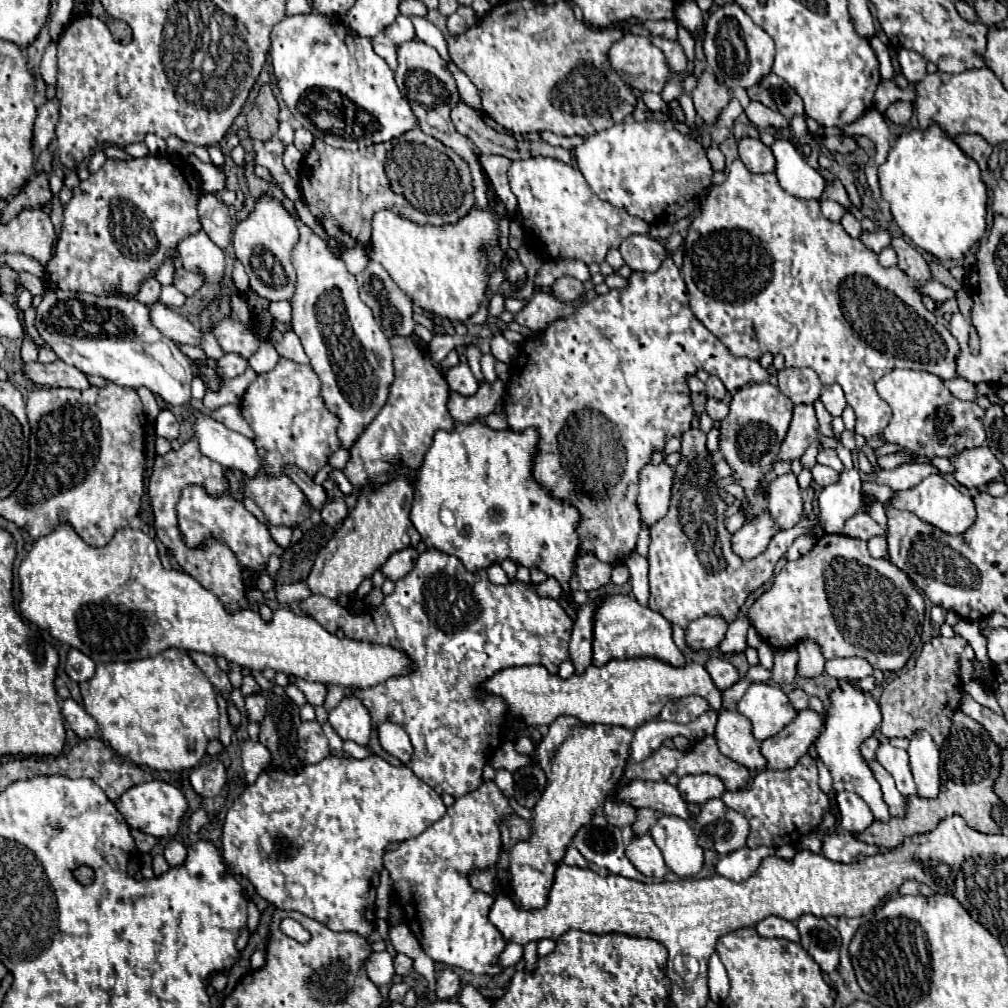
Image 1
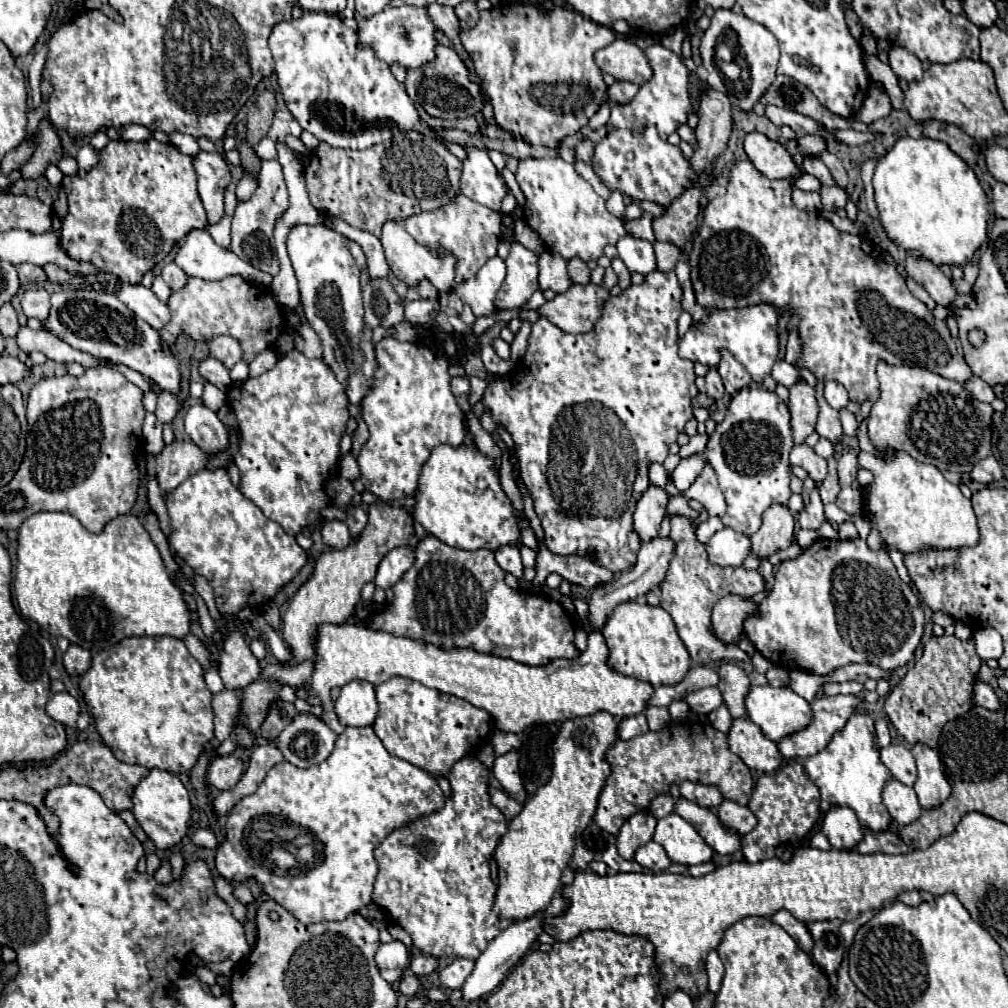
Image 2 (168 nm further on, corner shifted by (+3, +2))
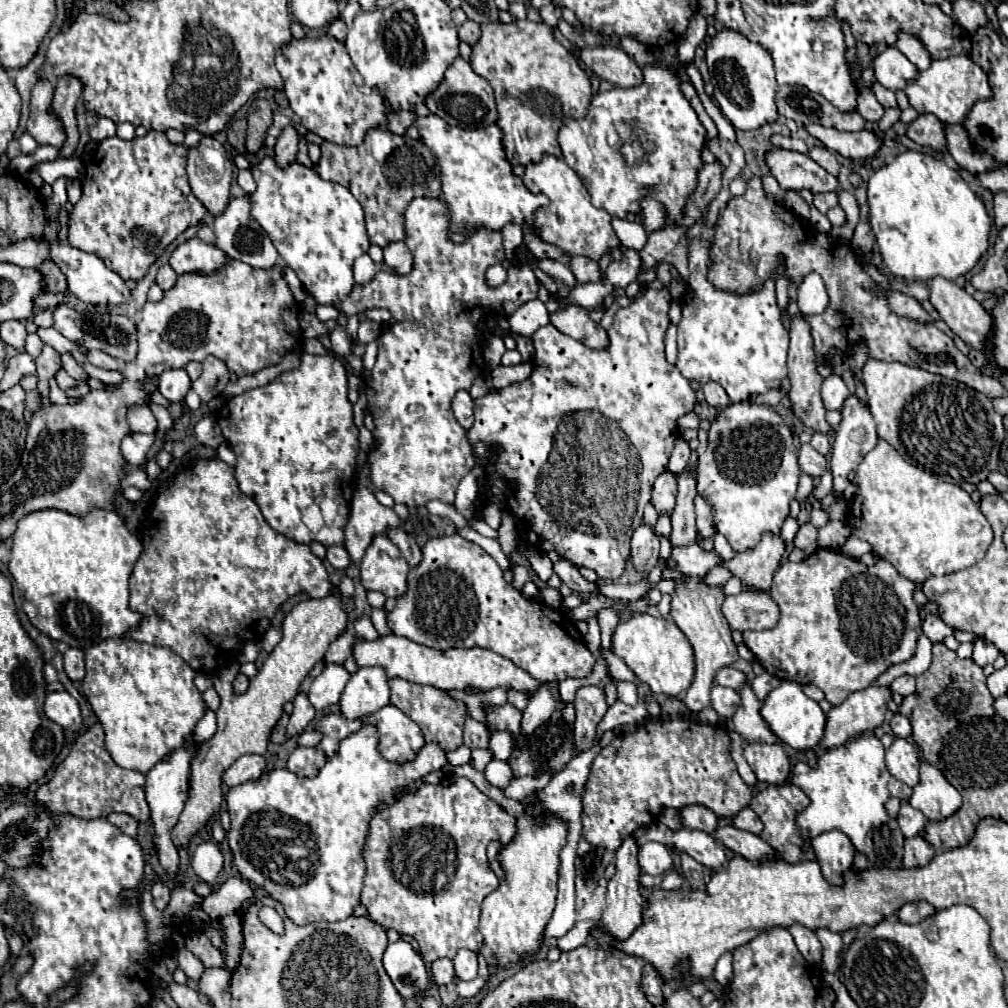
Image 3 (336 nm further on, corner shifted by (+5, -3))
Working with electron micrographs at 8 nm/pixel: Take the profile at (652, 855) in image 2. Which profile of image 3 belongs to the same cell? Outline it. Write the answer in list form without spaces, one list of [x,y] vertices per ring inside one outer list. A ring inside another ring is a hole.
[[[647,842],[645,846],[639,848],[639,866],[643,872],[657,876],[657,874],[665,874],[667,870],[671,870],[673,860],[665,844]]]

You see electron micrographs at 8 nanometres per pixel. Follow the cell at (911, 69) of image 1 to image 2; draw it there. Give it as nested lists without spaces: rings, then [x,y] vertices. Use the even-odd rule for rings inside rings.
[[[893,47],[889,51],[889,65],[891,65],[891,69],[895,71],[895,75],[899,79],[919,81],[923,77],[921,61],[915,55],[911,55],[907,49],[903,49],[903,47]]]

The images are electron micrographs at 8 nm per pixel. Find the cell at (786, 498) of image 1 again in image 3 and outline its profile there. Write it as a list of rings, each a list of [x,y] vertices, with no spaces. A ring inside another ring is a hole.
[[[763,536],[757,548],[749,552],[739,552],[731,562],[725,562],[721,566],[737,576],[745,586],[767,592],[771,588],[771,580],[779,566],[783,550],[785,544],[779,536]]]

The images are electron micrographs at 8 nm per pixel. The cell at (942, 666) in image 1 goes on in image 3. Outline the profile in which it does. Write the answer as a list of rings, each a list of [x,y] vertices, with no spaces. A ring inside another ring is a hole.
[[[943,642],[933,644],[933,660],[929,670],[917,676],[917,690],[903,698],[899,708],[903,716],[911,720],[913,740],[921,748],[927,762],[935,764],[939,760],[939,750],[943,746],[943,738],[965,718],[973,716],[993,716],[993,696],[987,690],[987,676],[983,670],[971,660],[961,660],[953,650],[949,650]]]

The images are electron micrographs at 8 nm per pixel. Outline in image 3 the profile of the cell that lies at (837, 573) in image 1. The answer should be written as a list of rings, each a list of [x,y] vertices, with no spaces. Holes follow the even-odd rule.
[[[819,548],[803,562],[795,564],[787,560],[779,566],[769,594],[781,608],[781,620],[771,630],[745,630],[743,642],[769,674],[797,684],[815,684],[833,706],[839,706],[851,692],[871,686],[889,666],[905,662],[915,654],[915,644],[921,634],[919,608],[913,600],[915,590],[915,584],[897,576],[893,564],[885,560],[877,560],[875,566],[865,566],[845,554]]]

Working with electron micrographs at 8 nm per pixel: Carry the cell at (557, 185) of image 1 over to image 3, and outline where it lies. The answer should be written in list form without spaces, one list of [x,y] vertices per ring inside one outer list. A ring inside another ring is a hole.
[[[543,156],[539,162],[527,164],[523,182],[533,194],[541,192],[551,200],[549,208],[541,208],[541,212],[537,212],[537,232],[541,232],[541,240],[563,248],[571,256],[593,256],[593,260],[599,260],[605,250],[617,248],[621,244],[611,228],[611,216],[591,204],[589,192],[581,178],[573,168],[567,166],[563,158]]]

